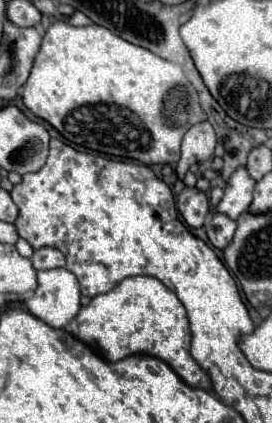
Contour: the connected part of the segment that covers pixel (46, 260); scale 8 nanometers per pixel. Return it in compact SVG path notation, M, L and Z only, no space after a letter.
M39 248L39 250L35 250L31 262L33 262L35 270L63 268L65 266L65 256L57 248Z

